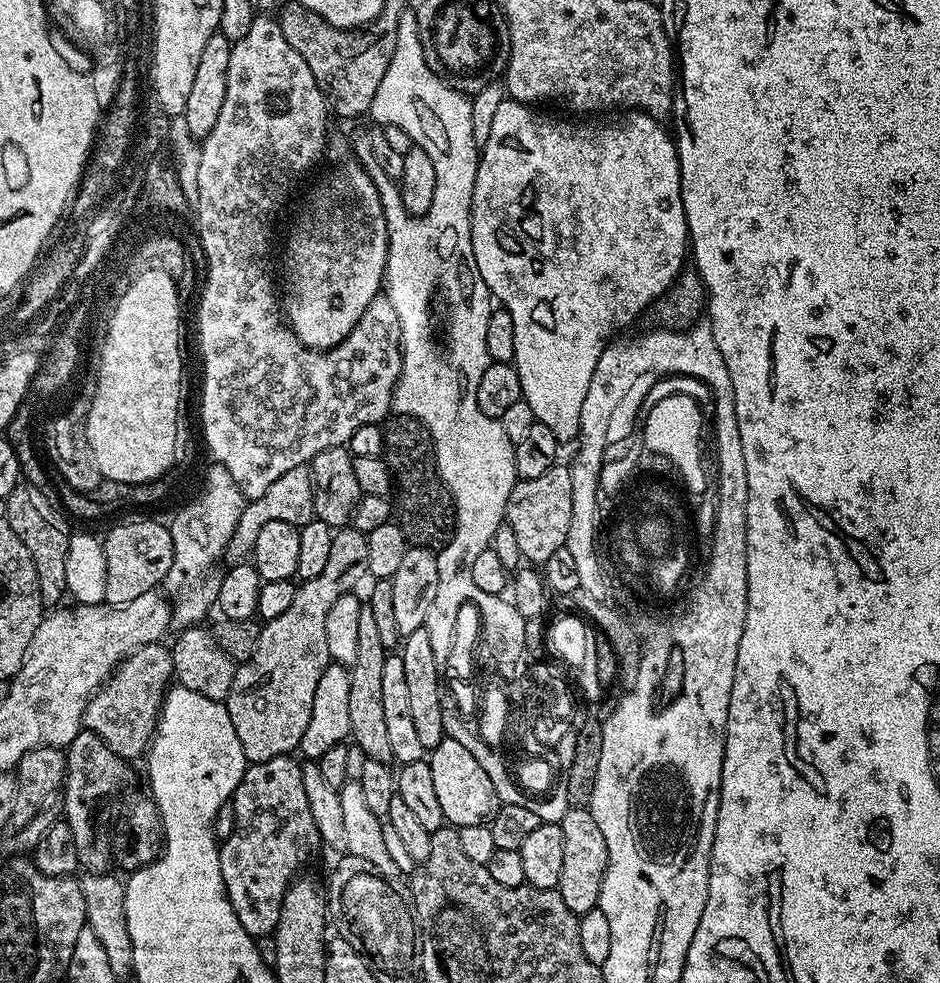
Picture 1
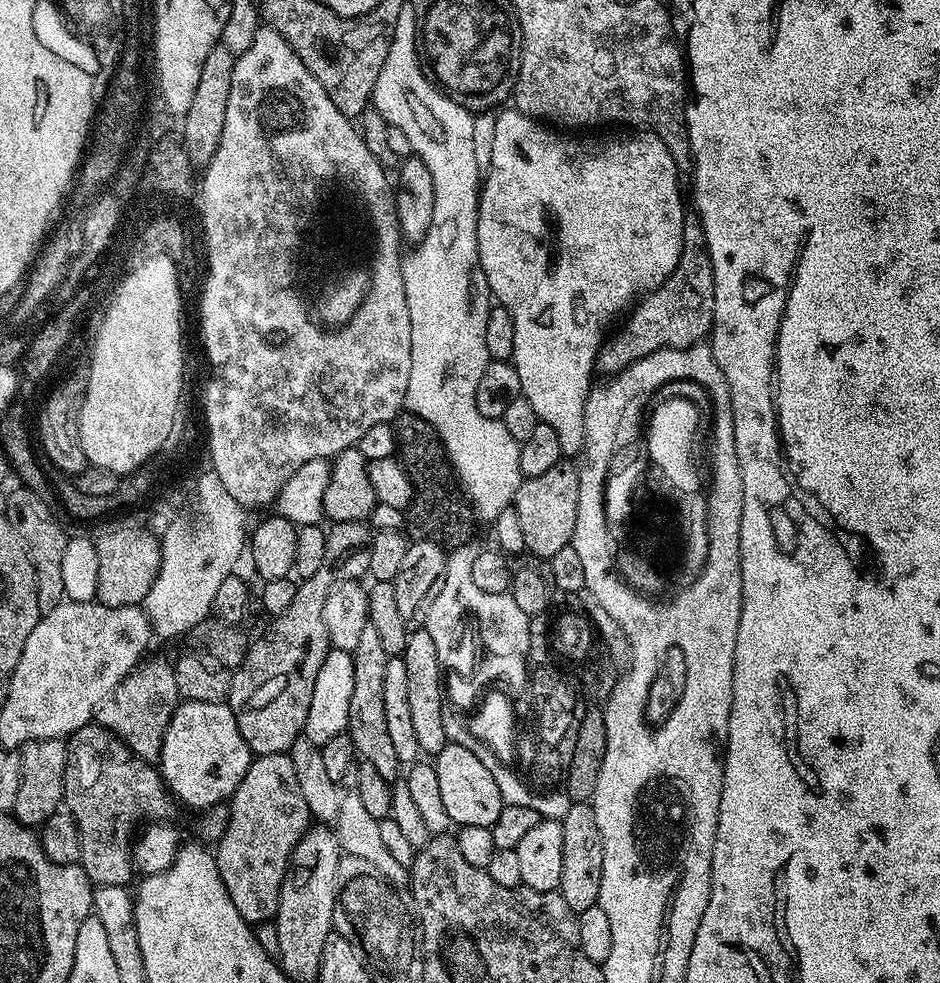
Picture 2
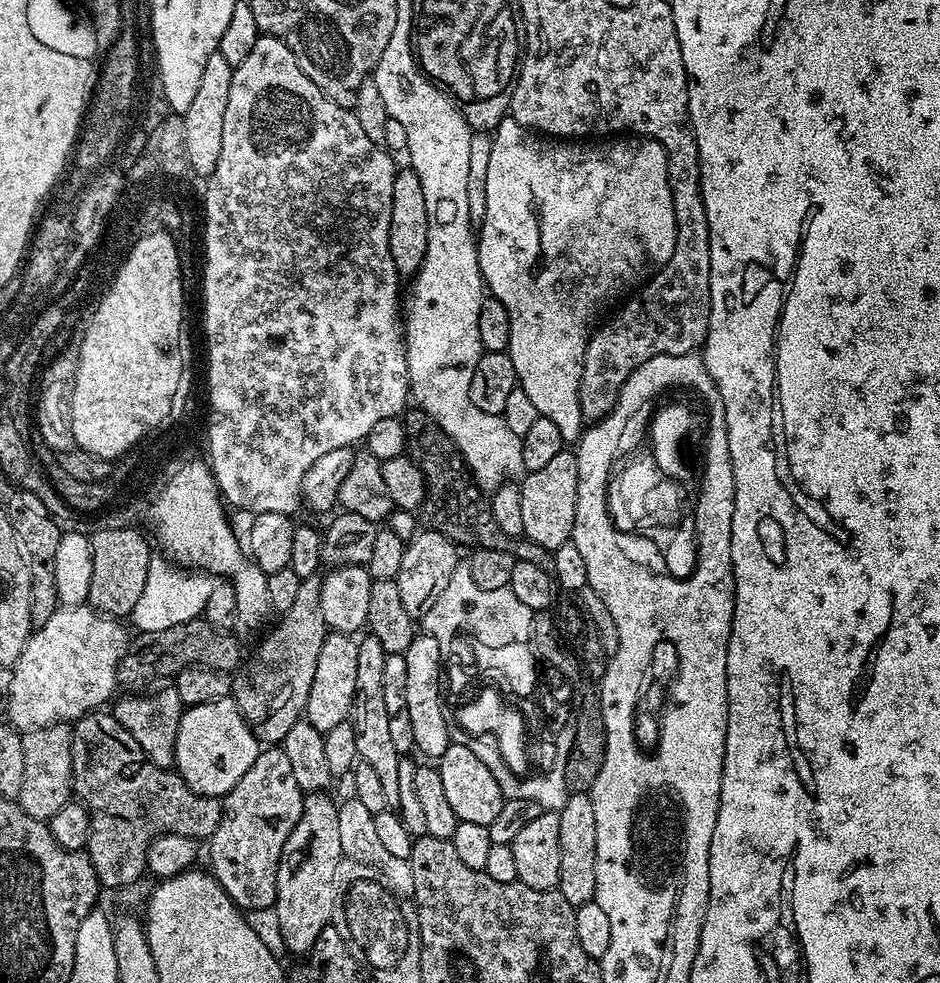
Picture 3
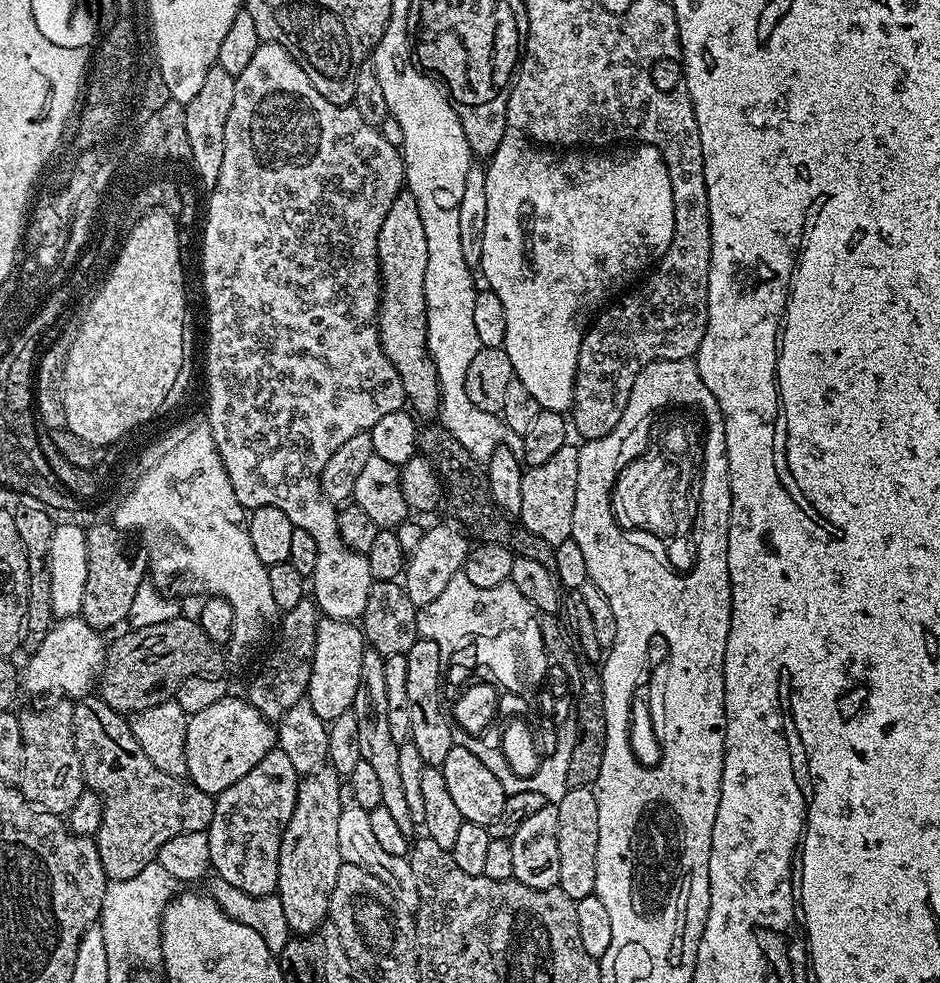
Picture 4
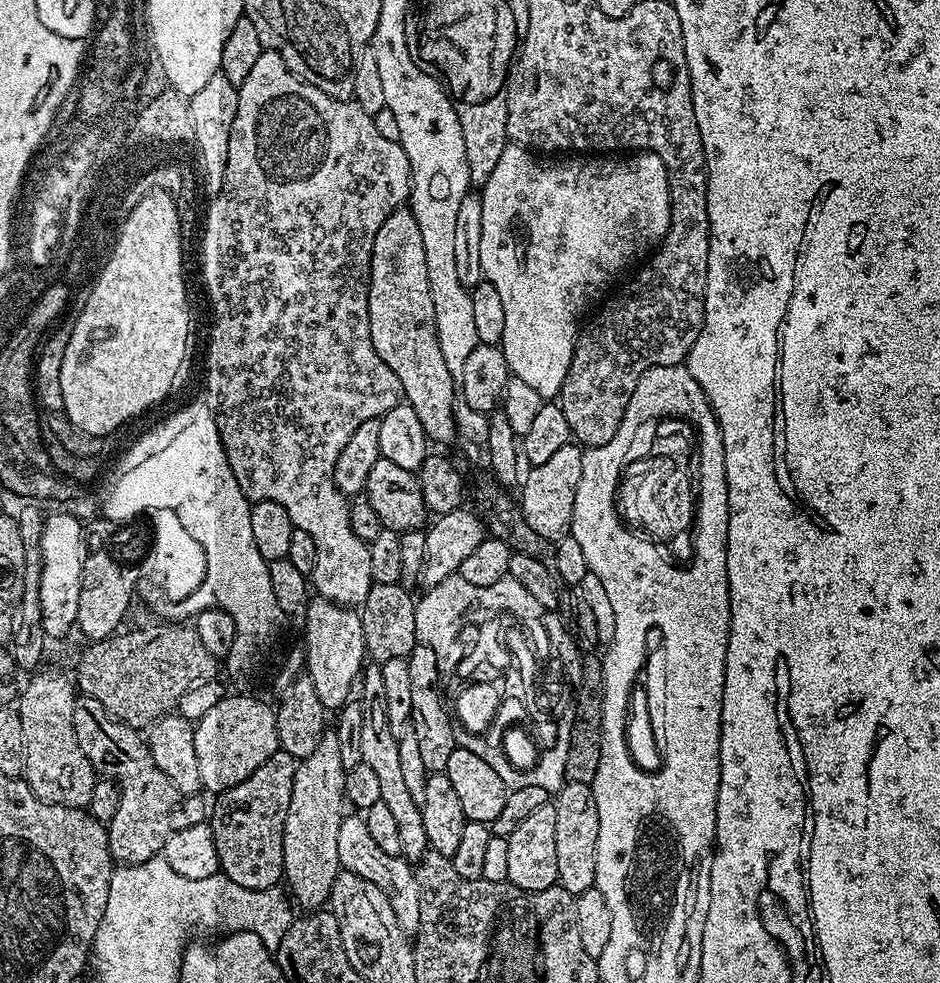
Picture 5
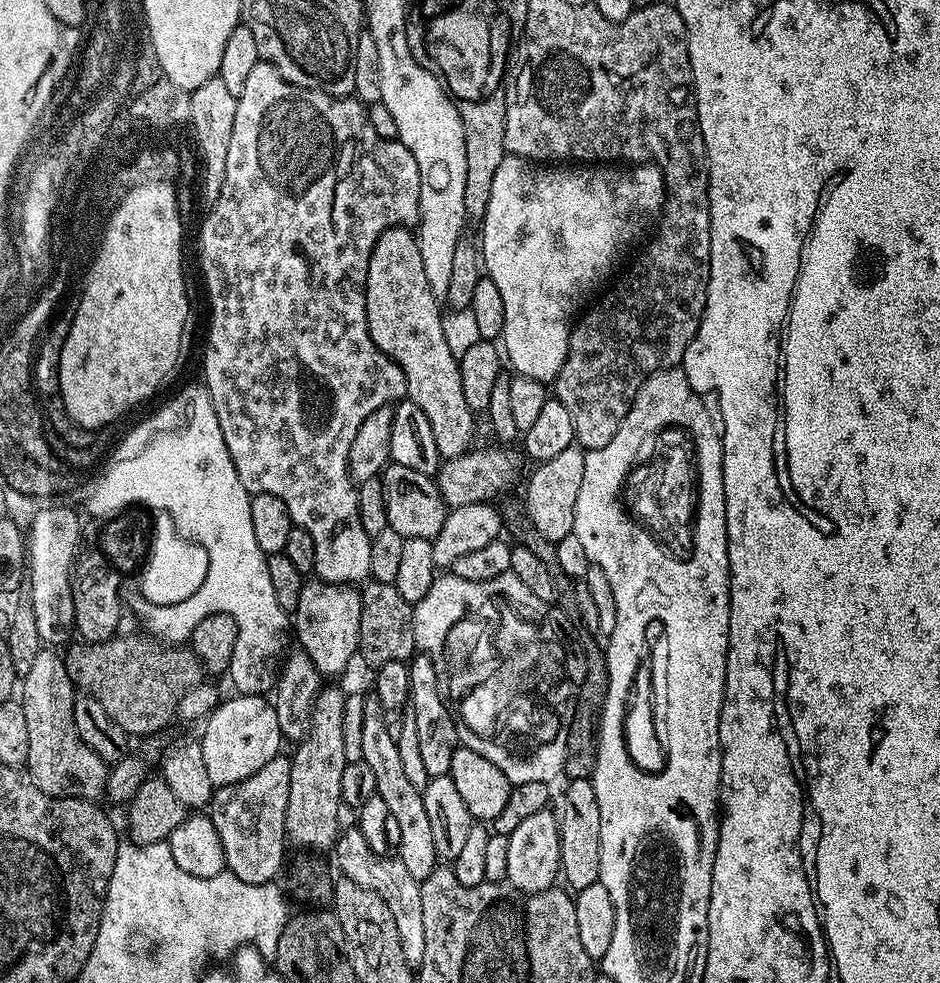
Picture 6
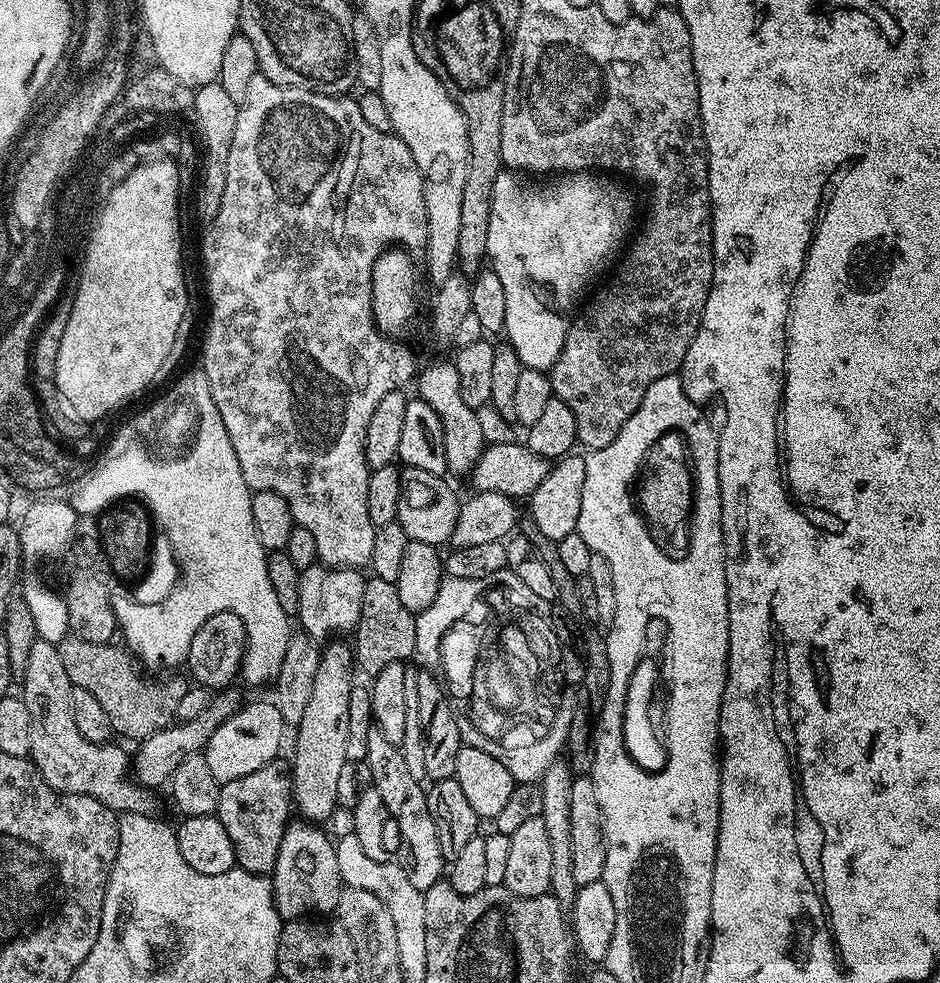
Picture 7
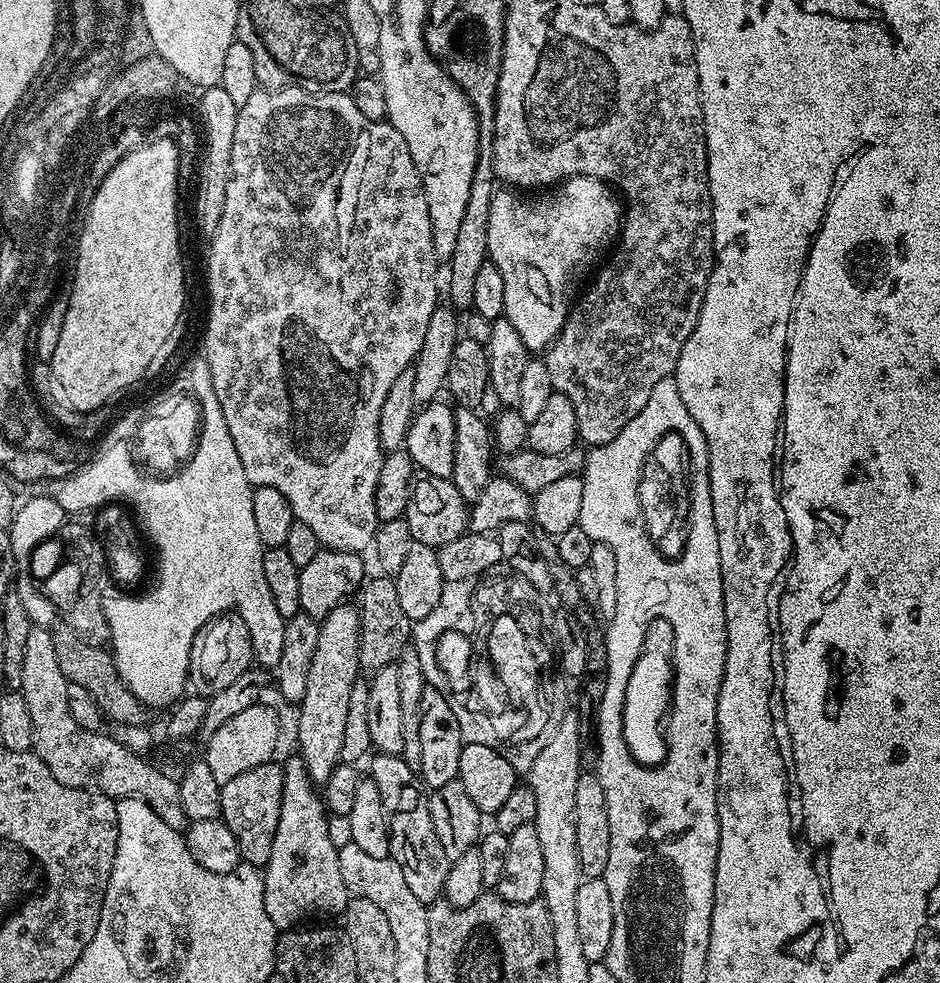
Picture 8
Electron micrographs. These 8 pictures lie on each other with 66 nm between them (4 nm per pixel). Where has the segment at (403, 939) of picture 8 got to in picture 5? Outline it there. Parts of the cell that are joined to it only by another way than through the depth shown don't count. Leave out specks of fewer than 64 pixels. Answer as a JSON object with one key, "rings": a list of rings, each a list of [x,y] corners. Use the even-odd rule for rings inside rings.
{"rings":[[[363,815],[346,816],[342,826],[338,826],[338,858],[343,871],[358,874],[358,878],[366,878],[366,882],[374,882],[378,890],[390,898],[398,926],[402,926],[404,932],[415,934],[418,930],[418,882],[413,865],[401,855],[386,854],[386,850],[374,846],[374,837],[370,835],[370,826],[366,826]]]}

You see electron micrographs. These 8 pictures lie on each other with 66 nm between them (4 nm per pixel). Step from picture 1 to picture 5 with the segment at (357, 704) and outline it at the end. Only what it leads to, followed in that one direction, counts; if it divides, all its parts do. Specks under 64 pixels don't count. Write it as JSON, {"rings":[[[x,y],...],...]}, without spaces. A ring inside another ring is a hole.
{"rings":[[[369,663],[363,669],[358,680],[358,703],[362,710],[362,762],[374,770],[378,778],[378,783],[382,789],[380,800],[386,802],[394,814],[394,819],[398,825],[398,839],[402,841],[400,855],[409,862],[419,862],[424,853],[429,851],[426,830],[422,827],[422,814],[420,804],[414,802],[414,797],[410,794],[410,789],[406,787],[406,782],[402,775],[402,765],[398,754],[398,738],[390,730],[390,722],[386,718],[386,686],[382,679],[380,664]]]}

